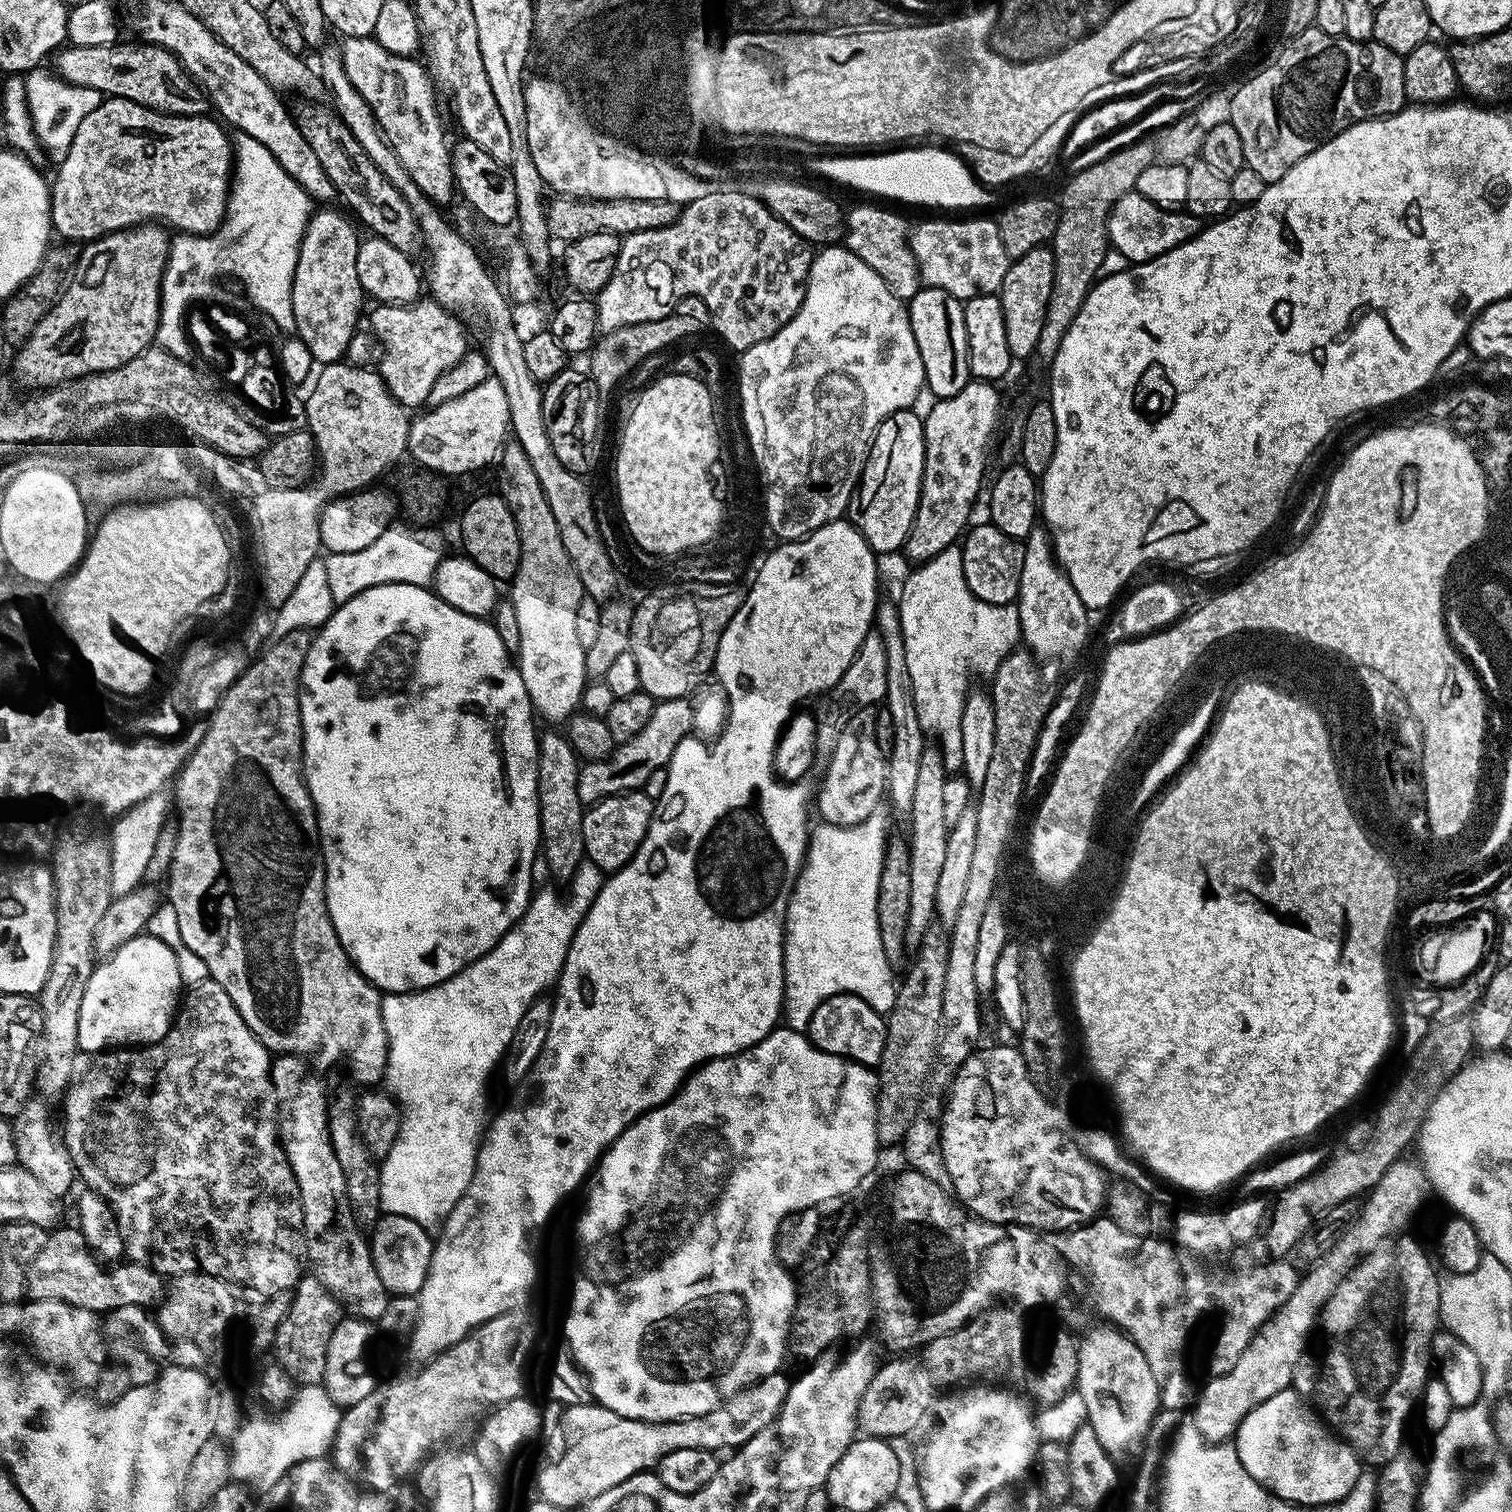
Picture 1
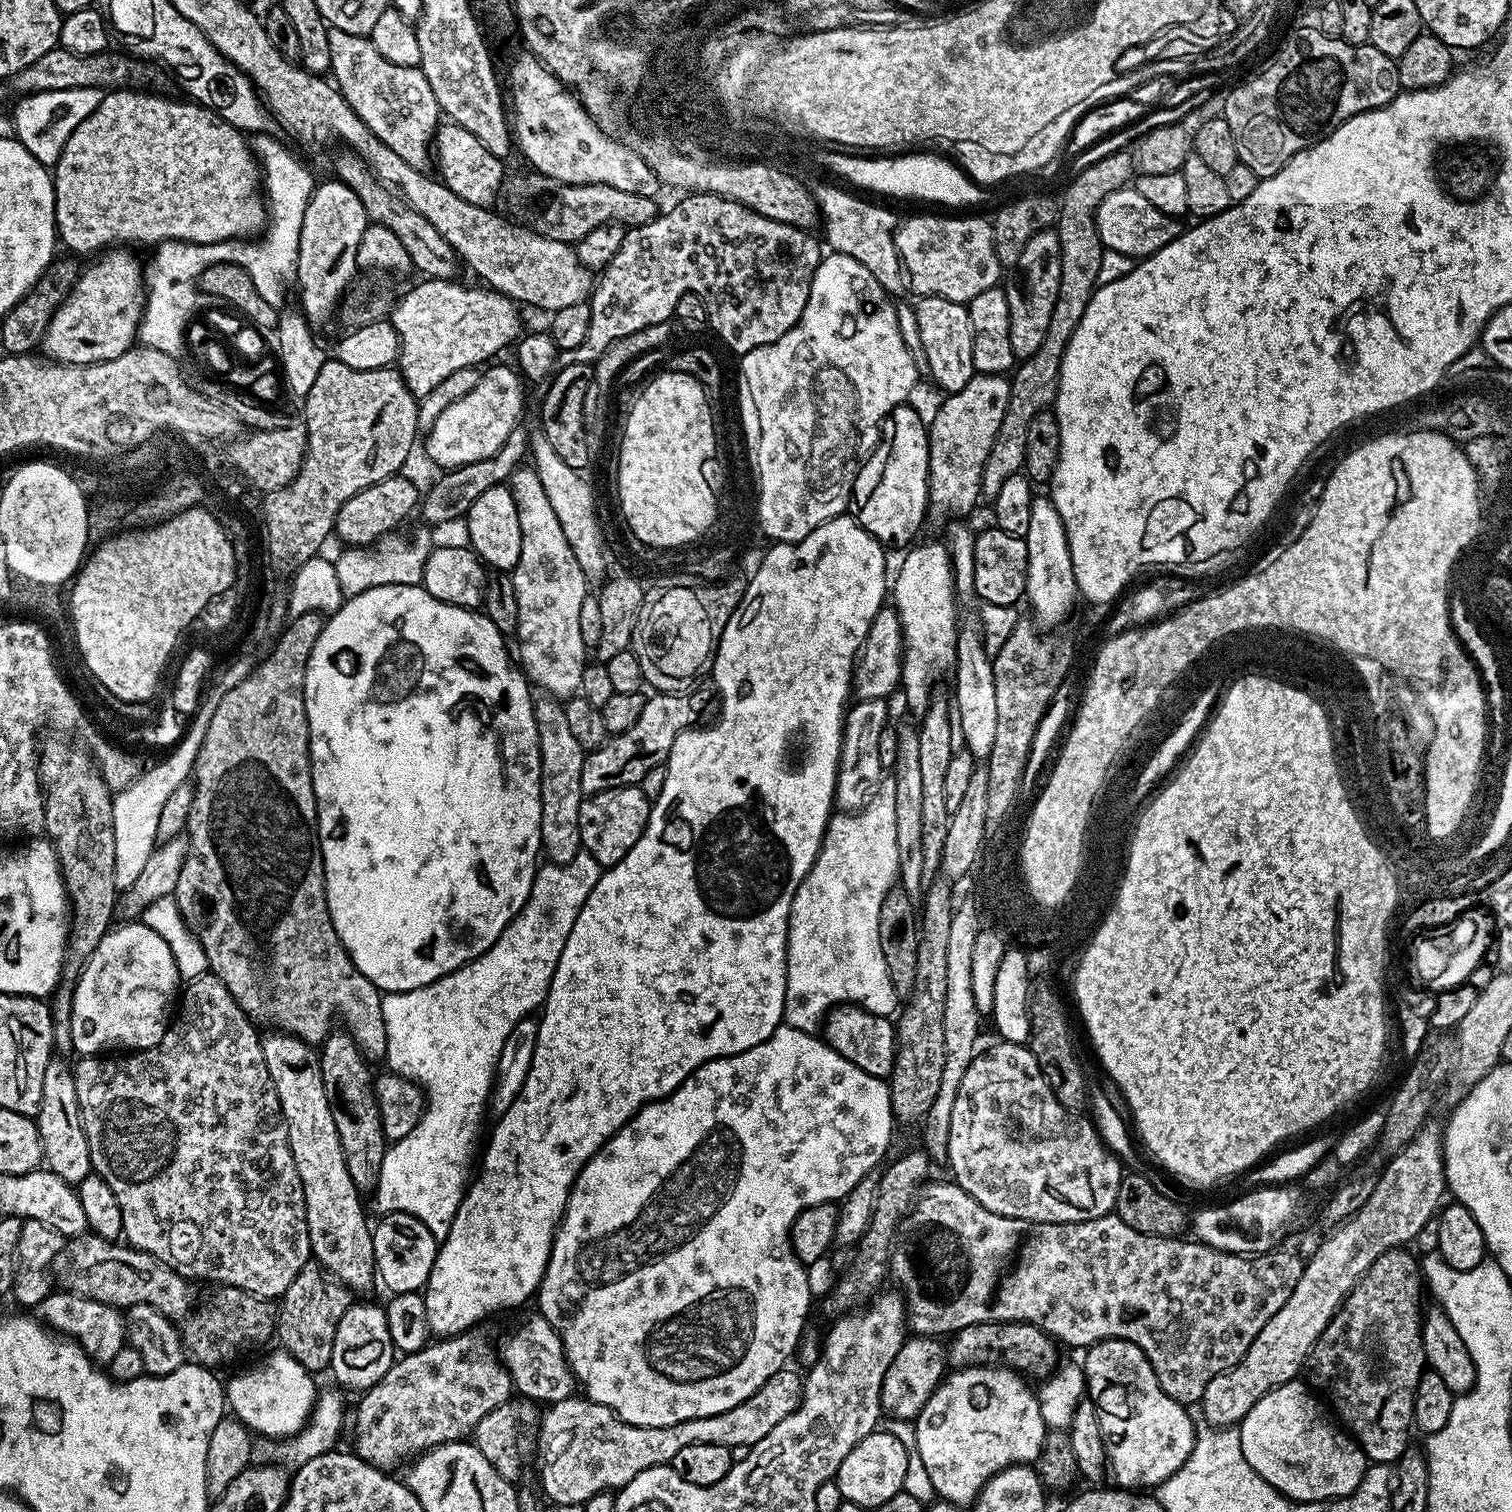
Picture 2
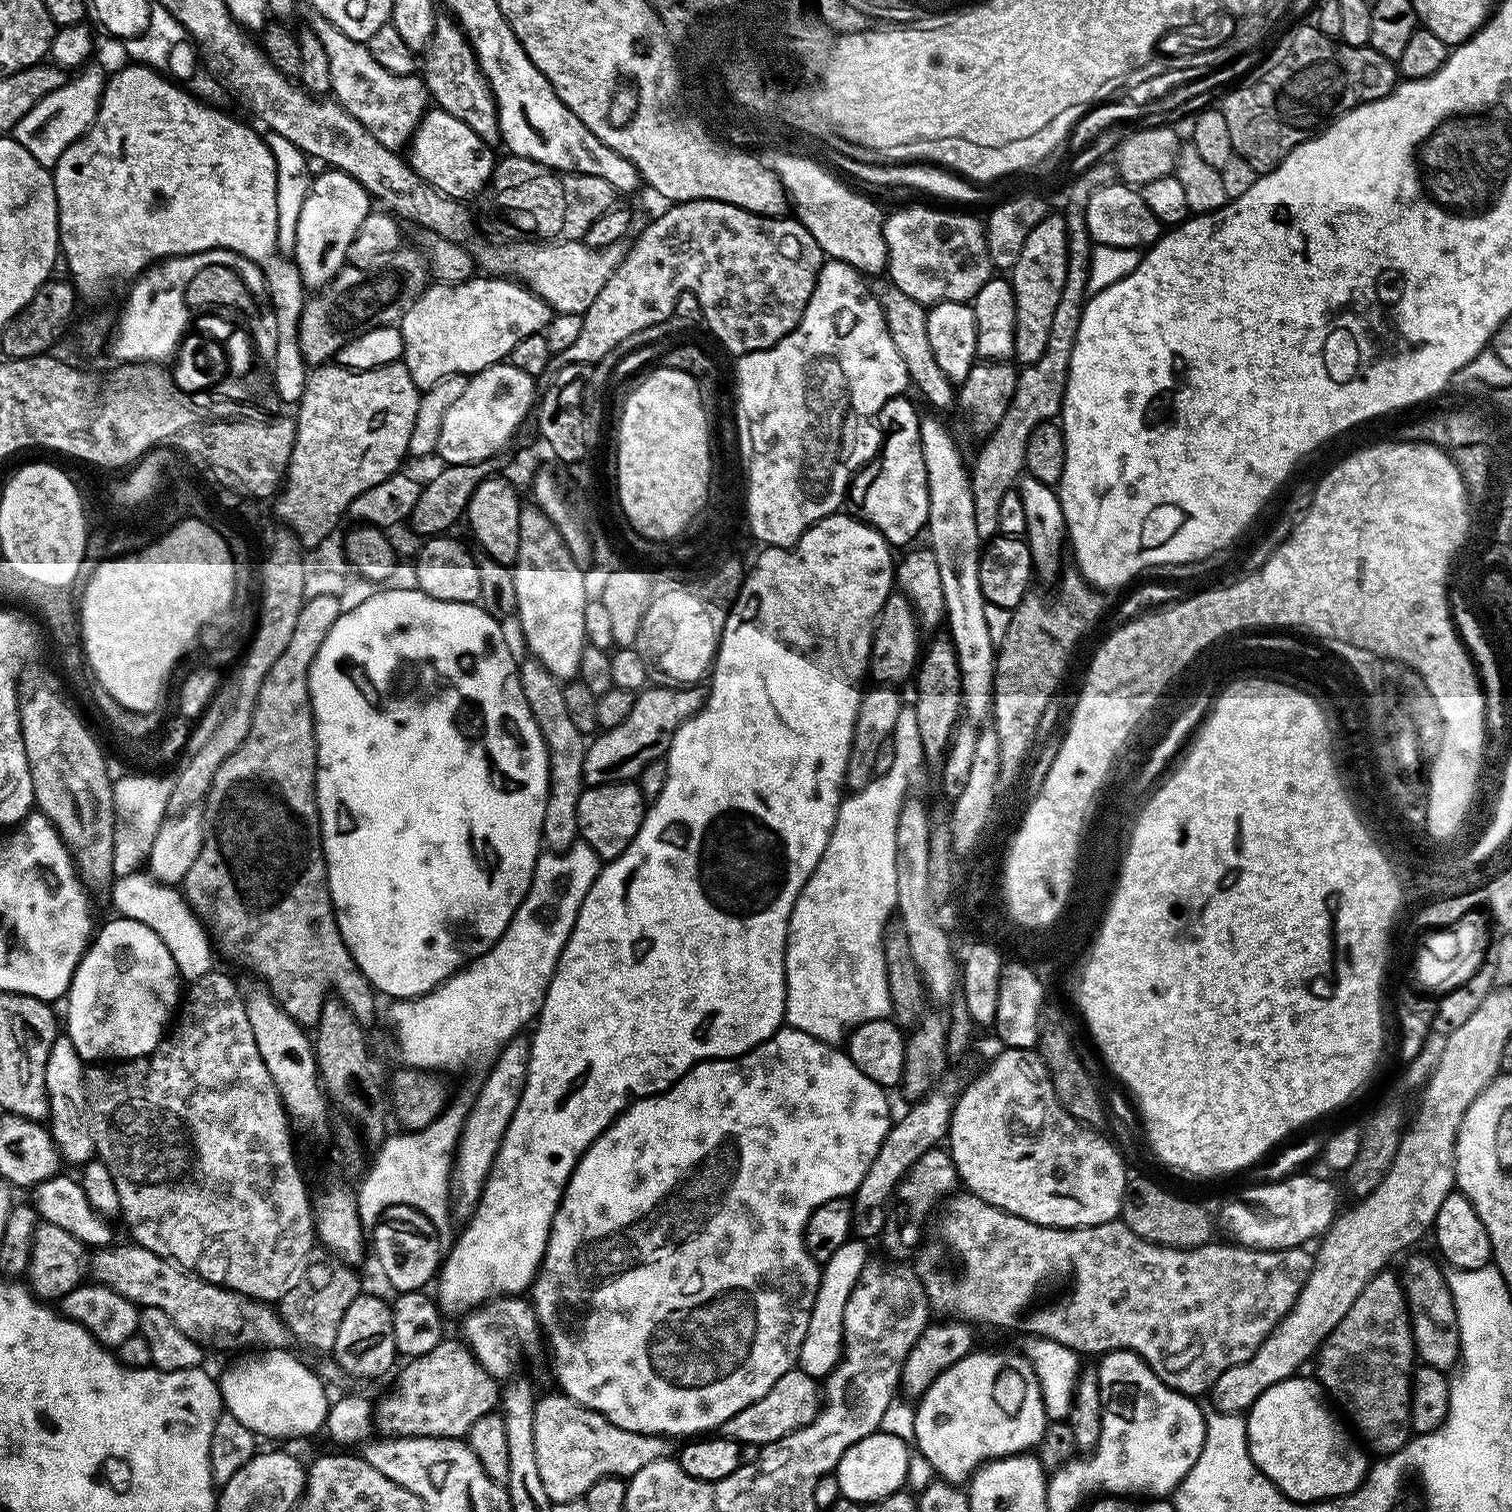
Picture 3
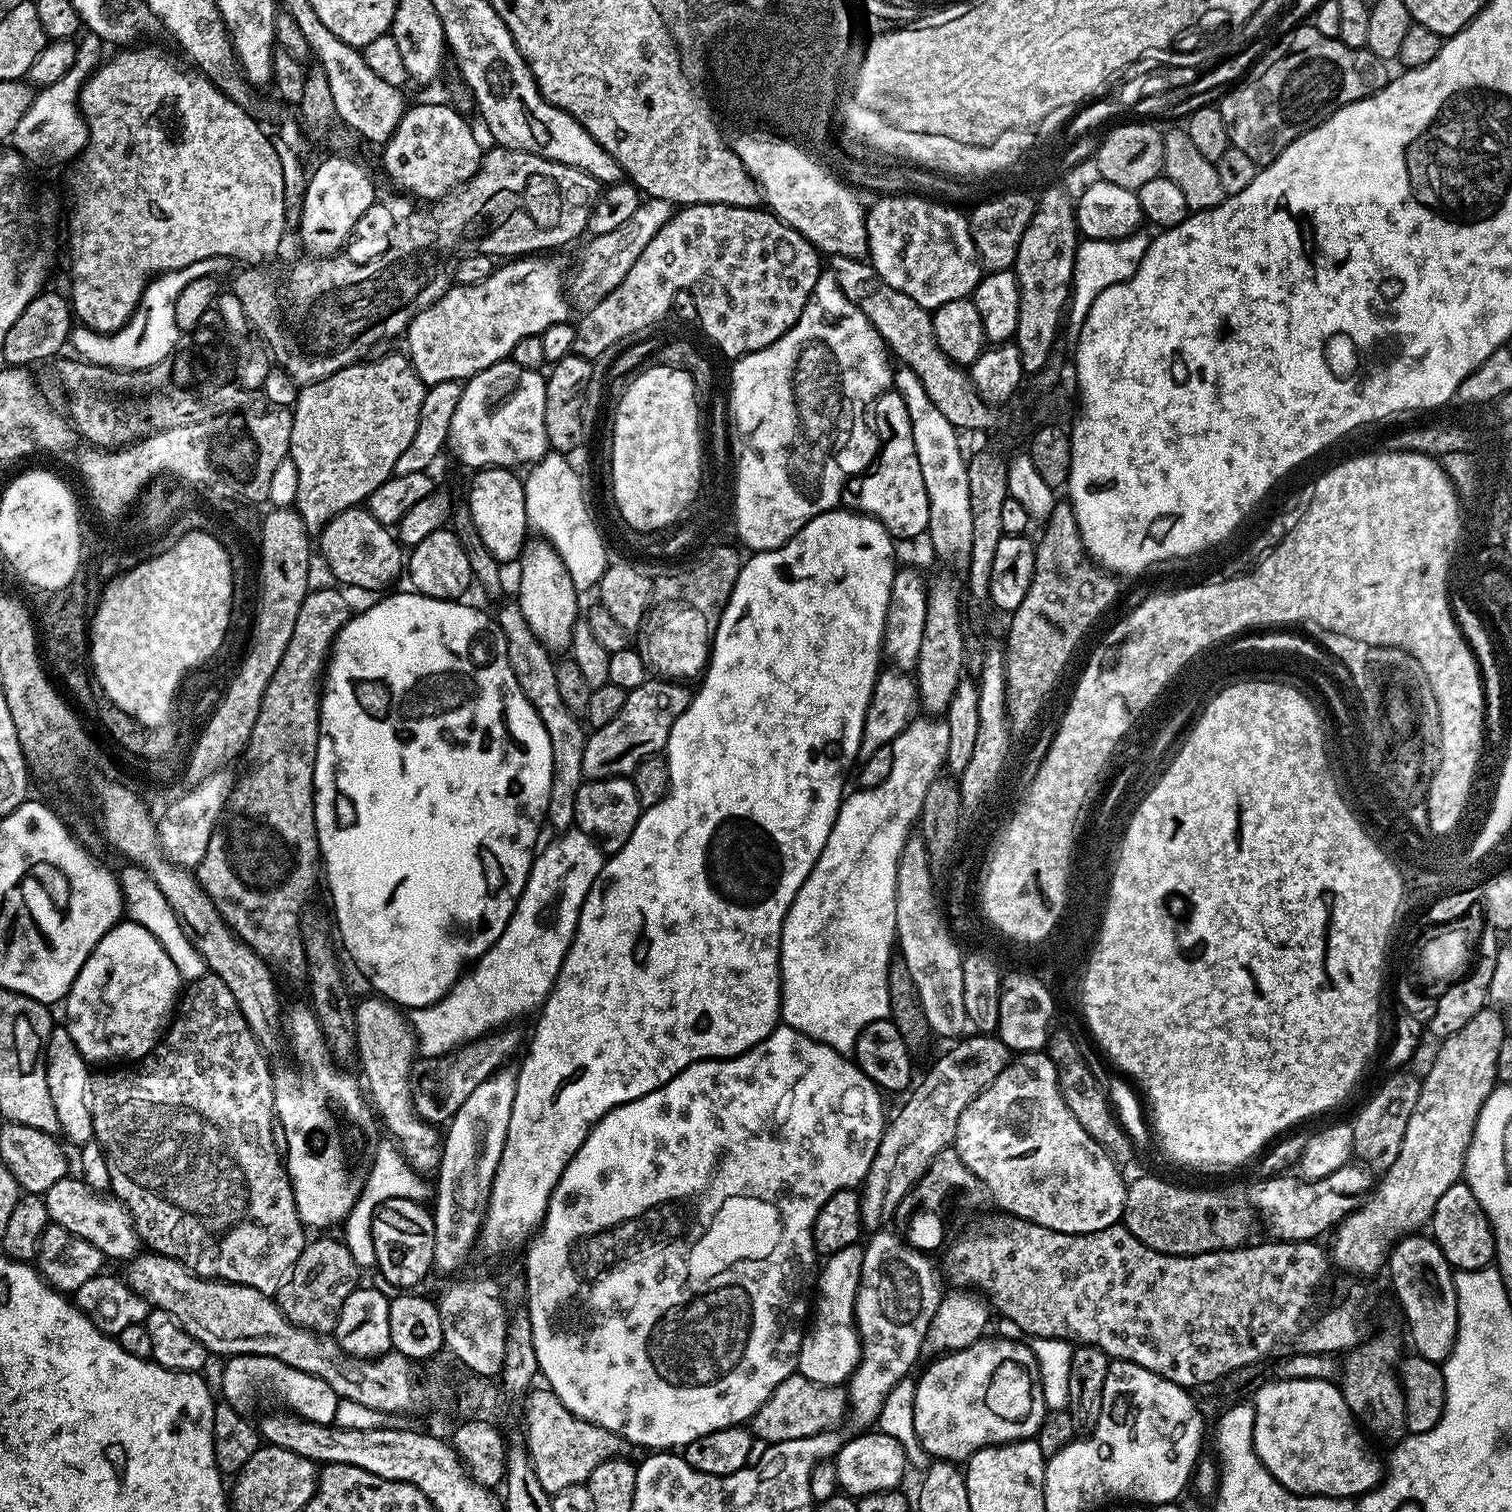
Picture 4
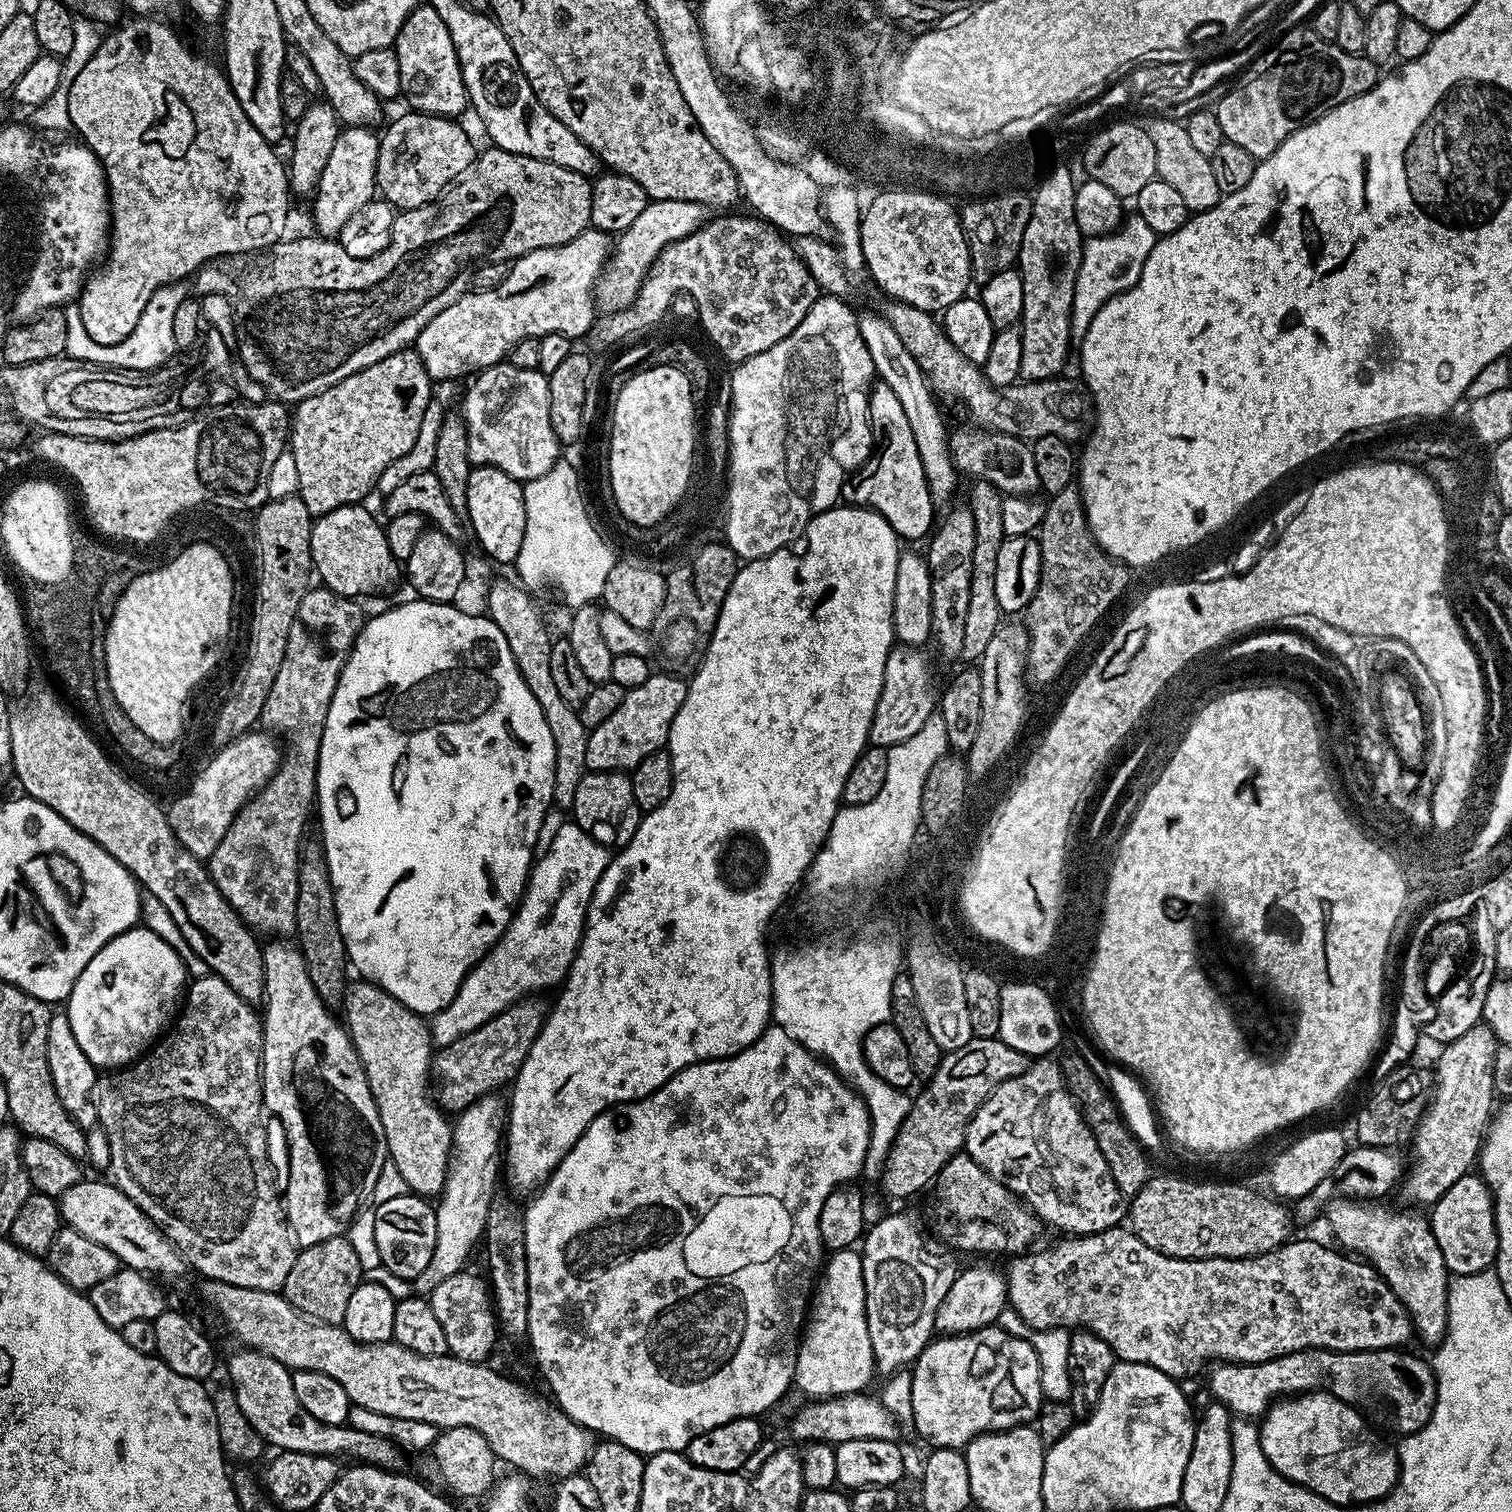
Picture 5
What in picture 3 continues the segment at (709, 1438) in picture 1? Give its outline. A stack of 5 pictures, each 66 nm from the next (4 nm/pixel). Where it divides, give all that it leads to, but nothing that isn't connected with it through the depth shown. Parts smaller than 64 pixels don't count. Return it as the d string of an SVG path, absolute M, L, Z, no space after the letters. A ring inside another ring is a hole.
M798 1366L791 1368L758 1402L746 1406L746 1410L738 1410L734 1418L730 1418L722 1426L722 1432L729 1440L737 1444L759 1444L777 1442L784 1435L806 1426L820 1412L822 1407L822 1388L817 1377L806 1374ZM561 1392L543 1395L536 1401L534 1448L538 1474L553 1503L581 1499L602 1477L631 1478L650 1462L671 1457L676 1450L673 1444L669 1437L622 1430L604 1415L574 1403Z

